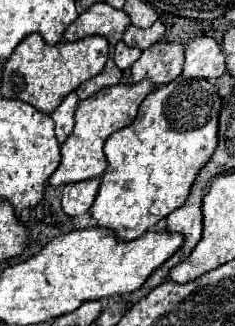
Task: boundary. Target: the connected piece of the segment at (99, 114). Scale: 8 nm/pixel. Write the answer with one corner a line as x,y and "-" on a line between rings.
142,80
138,84
116,84
116,86
108,86
100,92
96,92
94,96
82,100
78,104
76,110
76,124
72,134
68,136
68,140
62,144
60,154
60,166
56,168
56,172
50,176
50,184
52,186
64,186
64,184
72,184
72,182
80,182
80,180
88,180
88,178
98,178
104,174
106,170
106,156
102,152
102,146
106,142
106,138
120,130
126,128
134,122
140,102
154,90
156,86
148,80

